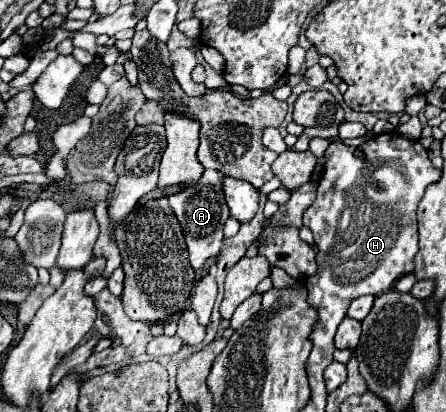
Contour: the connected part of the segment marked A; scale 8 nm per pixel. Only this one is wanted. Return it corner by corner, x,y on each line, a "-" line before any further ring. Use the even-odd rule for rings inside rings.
205,170
197,182
189,184
177,194
171,194
169,204
183,228
189,264
193,270
199,270
207,258
219,256
223,248
223,224
229,218
229,208
223,196
223,174
219,170

